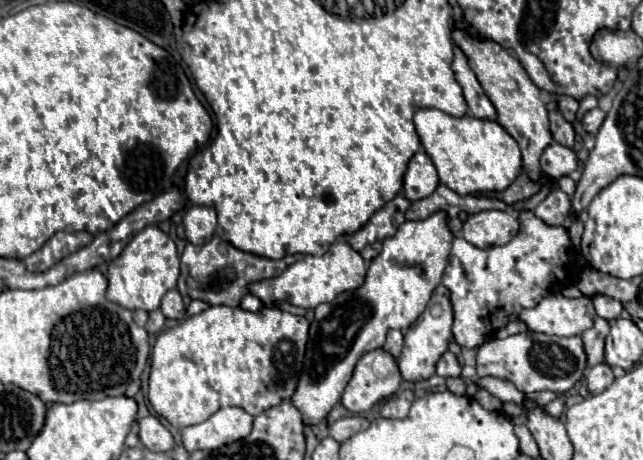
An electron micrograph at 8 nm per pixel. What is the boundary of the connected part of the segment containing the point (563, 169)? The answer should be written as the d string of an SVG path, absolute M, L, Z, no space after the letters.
M552 142L544 150L544 154L540 158L540 166L548 178L562 178L562 176L572 174L578 168L578 158L572 148L566 148L558 142Z

